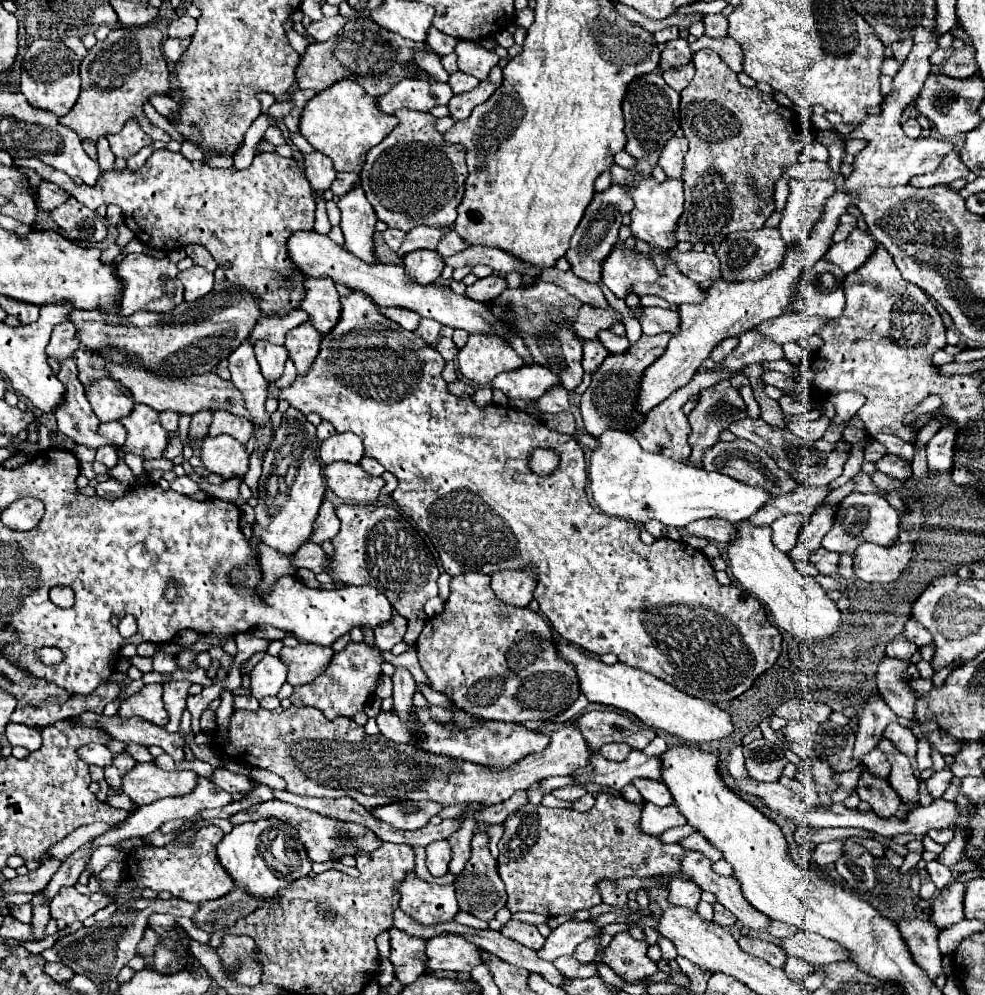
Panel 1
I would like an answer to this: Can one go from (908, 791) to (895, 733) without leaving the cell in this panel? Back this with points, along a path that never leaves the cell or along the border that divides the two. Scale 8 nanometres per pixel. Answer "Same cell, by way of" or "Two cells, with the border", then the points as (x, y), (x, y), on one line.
Two cells, with the border (883, 738), (892, 742), (893, 746), (901, 754), (905, 755), (905, 758), (914, 763)

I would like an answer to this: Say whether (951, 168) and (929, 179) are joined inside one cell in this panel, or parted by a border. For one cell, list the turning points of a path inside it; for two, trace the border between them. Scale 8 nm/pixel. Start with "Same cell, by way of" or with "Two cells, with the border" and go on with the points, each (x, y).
Same cell, by way of (942, 176)

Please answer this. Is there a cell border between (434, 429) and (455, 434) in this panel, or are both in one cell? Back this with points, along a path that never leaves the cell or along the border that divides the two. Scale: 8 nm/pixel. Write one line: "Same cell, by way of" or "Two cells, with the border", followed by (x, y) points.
Same cell, by way of (445, 431)

